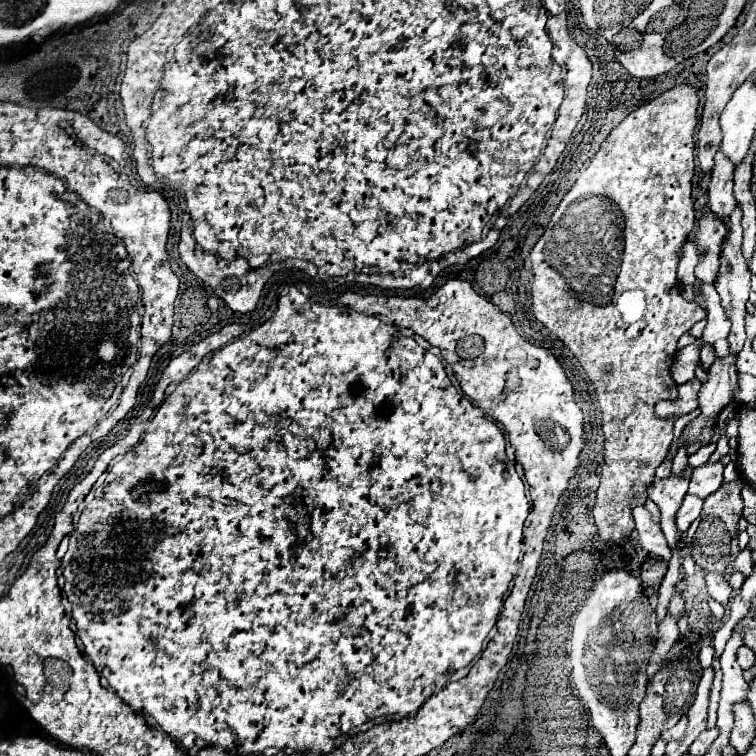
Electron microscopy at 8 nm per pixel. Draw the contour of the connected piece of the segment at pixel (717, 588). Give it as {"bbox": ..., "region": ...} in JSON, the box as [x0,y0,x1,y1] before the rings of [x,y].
{"bbox":[708,575,732,607],"region":[[[714,575],[714,581],[708,585],[708,593],[710,593],[710,597],[716,599],[722,607],[728,607],[730,597],[732,597],[732,587],[730,587],[724,579],[720,579],[718,575]]]}

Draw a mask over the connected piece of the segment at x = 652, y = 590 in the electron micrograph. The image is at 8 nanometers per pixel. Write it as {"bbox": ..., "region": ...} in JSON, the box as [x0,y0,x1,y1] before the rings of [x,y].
{"bbox":[642,559,666,597],"region":[[[648,559],[642,565],[642,589],[644,589],[644,595],[648,595],[648,597],[656,595],[664,575],[666,575],[666,563],[660,561],[660,559]]]}

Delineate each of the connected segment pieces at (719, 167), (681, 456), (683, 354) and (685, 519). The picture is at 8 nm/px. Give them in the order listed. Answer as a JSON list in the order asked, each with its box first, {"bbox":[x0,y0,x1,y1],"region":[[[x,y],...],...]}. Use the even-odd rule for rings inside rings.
[{"bbox":[708,151,738,245],"region":[[[722,151],[716,153],[714,157],[714,169],[712,169],[712,177],[710,177],[710,185],[708,185],[708,203],[712,213],[726,225],[726,237],[722,241],[722,245],[728,241],[728,221],[730,221],[730,213],[738,207],[734,195],[732,195],[732,173],[734,173],[734,165],[728,161],[728,157],[724,157]]]},{"bbox":[672,445,688,475],"region":[[[682,445],[680,449],[678,449],[678,453],[676,453],[676,457],[674,457],[674,461],[672,461],[672,471],[676,473],[676,475],[680,475],[682,473],[682,469],[688,465],[688,461],[686,461],[686,457],[688,457],[688,453],[686,453],[686,447]]]},{"bbox":[670,339,704,385],"region":[[[694,339],[690,345],[686,345],[684,349],[680,349],[676,353],[670,371],[672,371],[672,377],[678,385],[694,379],[696,367],[700,365],[700,349],[702,349],[702,345],[704,345],[702,339]]]},{"bbox":[676,493,704,533],"region":[[[686,493],[686,497],[684,497],[682,505],[680,505],[678,513],[676,513],[676,525],[678,525],[678,533],[688,531],[690,523],[692,523],[692,521],[694,521],[694,519],[700,515],[702,505],[704,505],[704,499],[696,499],[696,497],[692,497],[690,493]]]}]

